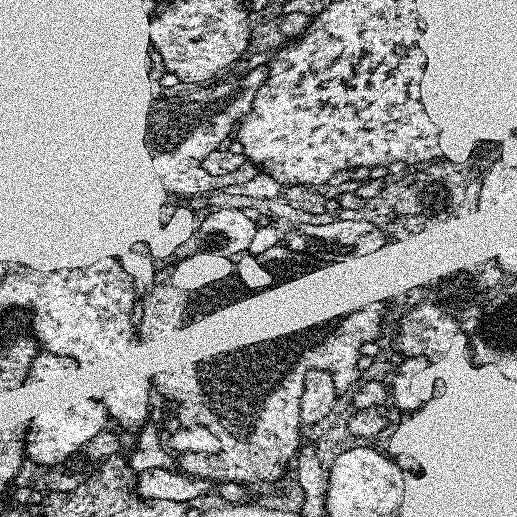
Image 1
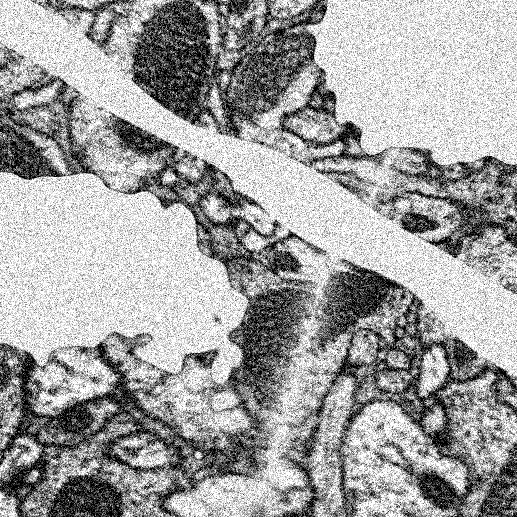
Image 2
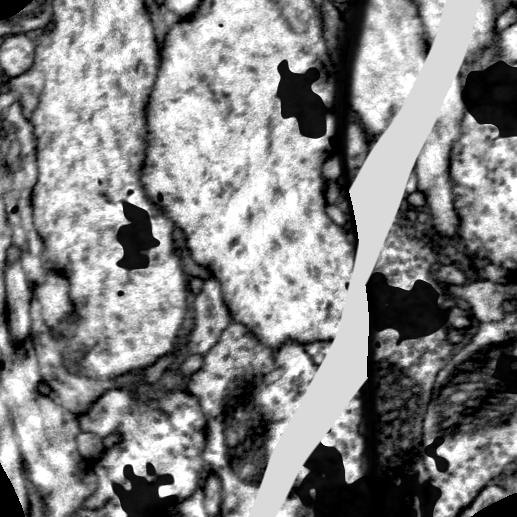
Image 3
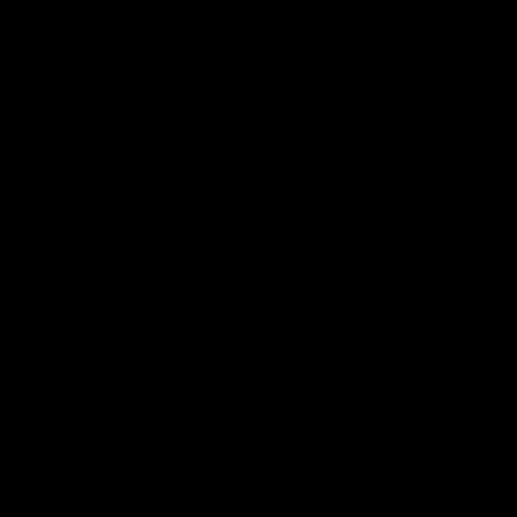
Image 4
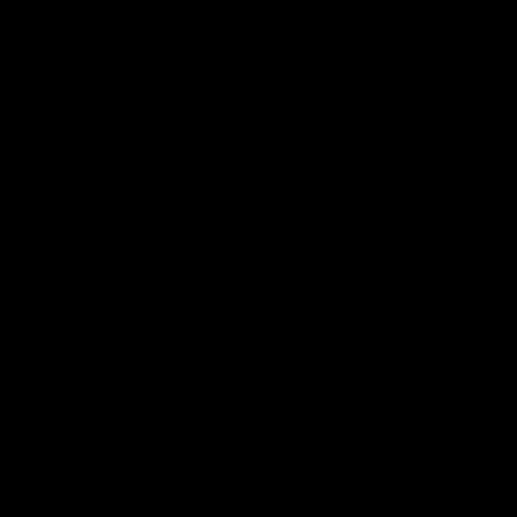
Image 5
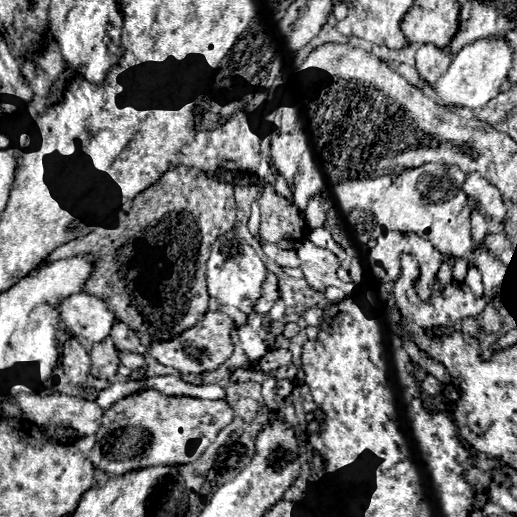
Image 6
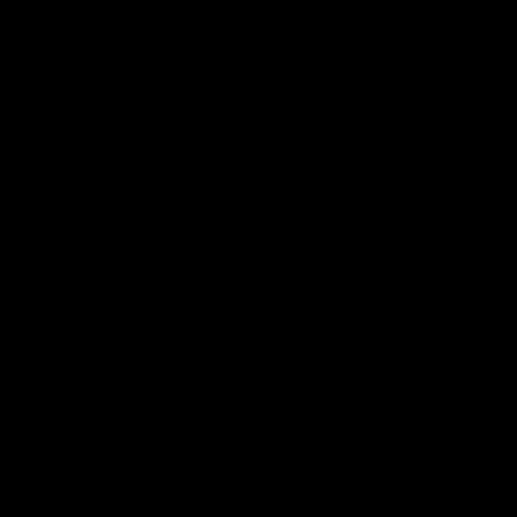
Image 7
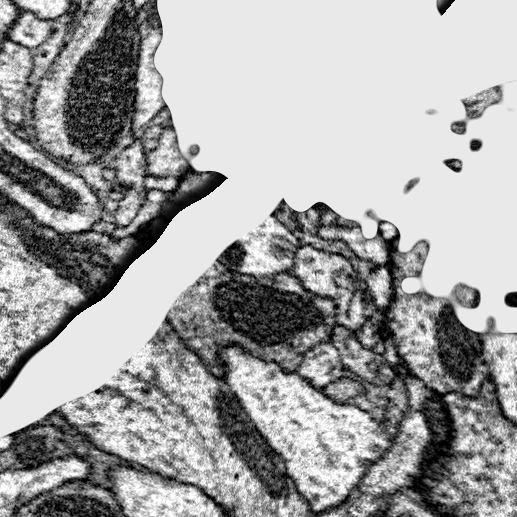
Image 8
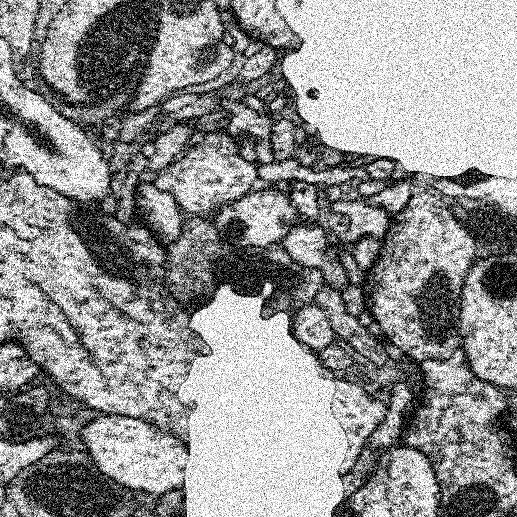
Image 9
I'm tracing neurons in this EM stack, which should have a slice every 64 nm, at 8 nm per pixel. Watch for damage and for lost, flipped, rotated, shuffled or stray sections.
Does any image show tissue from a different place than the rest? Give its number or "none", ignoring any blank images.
3

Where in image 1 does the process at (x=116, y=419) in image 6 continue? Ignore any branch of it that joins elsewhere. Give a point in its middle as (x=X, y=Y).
(x=426, y=332)

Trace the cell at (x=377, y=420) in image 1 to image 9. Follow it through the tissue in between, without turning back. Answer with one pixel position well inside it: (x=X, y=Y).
(x=334, y=357)

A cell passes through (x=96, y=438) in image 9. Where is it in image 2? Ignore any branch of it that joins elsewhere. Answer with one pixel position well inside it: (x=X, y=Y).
(x=231, y=508)

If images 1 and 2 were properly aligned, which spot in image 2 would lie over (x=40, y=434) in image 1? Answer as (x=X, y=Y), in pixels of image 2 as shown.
(x=47, y=384)

